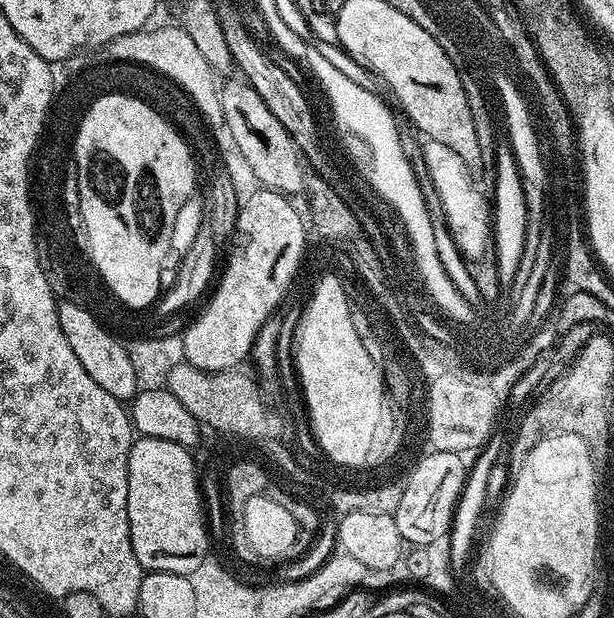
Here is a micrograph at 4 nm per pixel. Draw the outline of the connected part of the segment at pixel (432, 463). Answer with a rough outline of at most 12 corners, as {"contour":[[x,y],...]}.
{"contour":[[432,450],[393,514],[405,543],[449,531],[468,477],[461,453]]}

